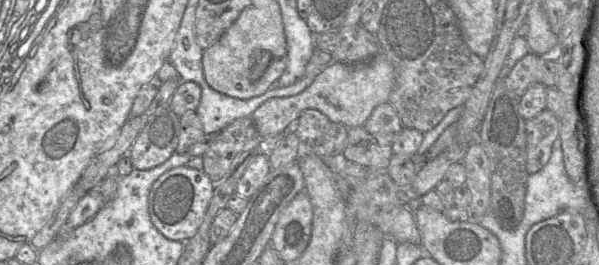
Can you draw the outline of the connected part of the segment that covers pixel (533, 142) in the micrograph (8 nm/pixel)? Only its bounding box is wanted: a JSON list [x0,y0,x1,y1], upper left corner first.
[525,109,559,175]

